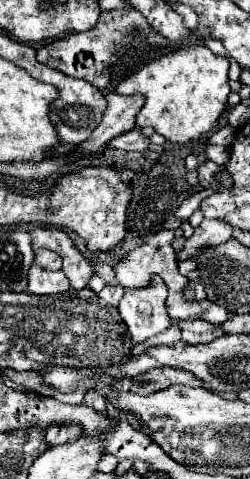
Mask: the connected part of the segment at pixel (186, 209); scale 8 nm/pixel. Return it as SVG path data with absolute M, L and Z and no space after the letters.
M208 188L203 189L201 192L192 195L191 197L185 199L184 202L182 202L182 204L174 212L174 215L178 218L182 218L185 220L189 219L190 216L194 213L194 211L199 208L200 202L204 198L214 193L216 193L215 190Z

